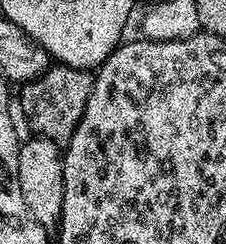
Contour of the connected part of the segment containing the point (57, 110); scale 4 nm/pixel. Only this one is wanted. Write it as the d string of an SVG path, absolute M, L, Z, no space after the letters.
M53 65L39 79L20 88L21 111L29 118L34 134L54 141L67 141L79 125L91 97L95 75L92 70Z

